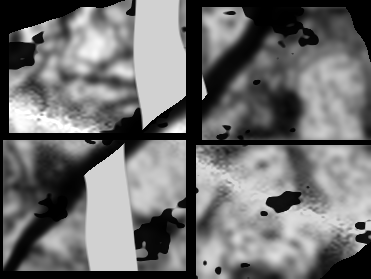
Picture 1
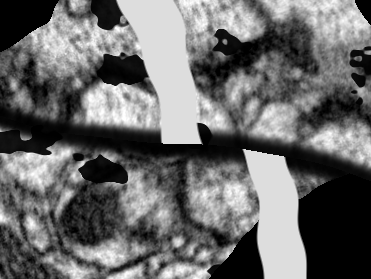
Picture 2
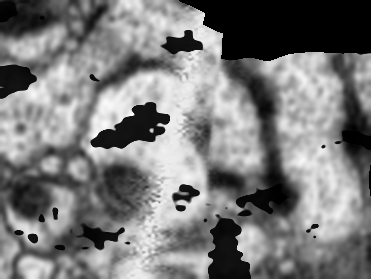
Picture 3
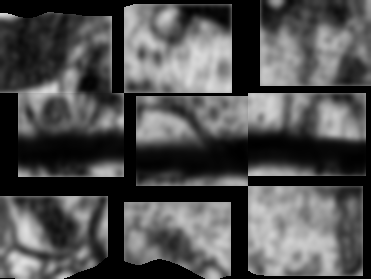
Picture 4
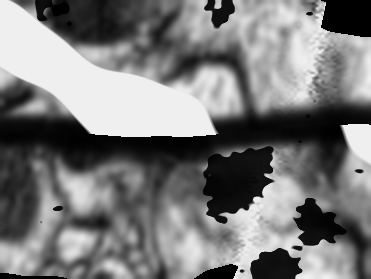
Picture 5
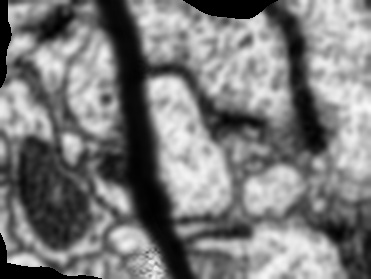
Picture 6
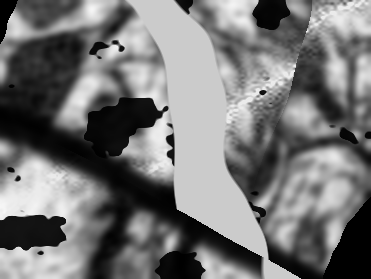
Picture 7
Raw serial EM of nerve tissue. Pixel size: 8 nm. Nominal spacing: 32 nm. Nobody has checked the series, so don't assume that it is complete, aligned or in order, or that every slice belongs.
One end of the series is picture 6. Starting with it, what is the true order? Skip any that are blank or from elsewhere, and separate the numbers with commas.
6, 3, 1, 5, 2, 7, 4

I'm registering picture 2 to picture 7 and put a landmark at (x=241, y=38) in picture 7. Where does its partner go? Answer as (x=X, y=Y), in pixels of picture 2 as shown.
(x=9, y=202)

